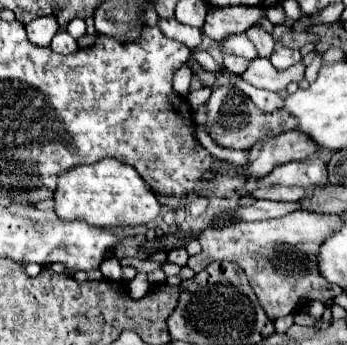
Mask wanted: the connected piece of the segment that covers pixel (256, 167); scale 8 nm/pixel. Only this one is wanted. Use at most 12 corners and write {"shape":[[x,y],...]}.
{"shape":[[288,130],[250,148],[246,178],[304,160],[318,150],[304,132]]}

